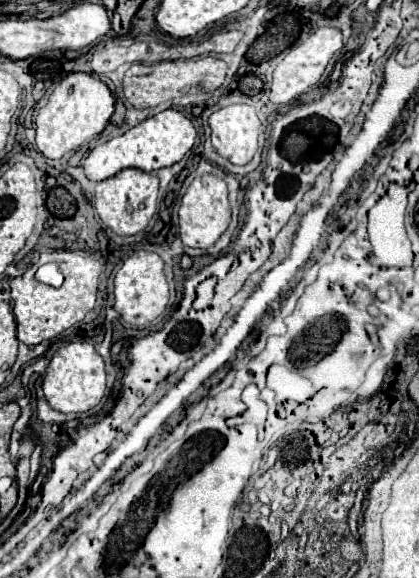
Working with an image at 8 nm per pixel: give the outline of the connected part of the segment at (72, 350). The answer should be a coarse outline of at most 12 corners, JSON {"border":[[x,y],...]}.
{"border":[[91,343],[59,347],[47,367],[49,407],[81,413],[105,395],[105,363]]}

